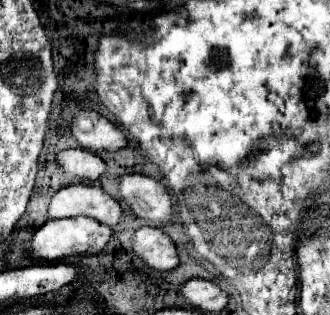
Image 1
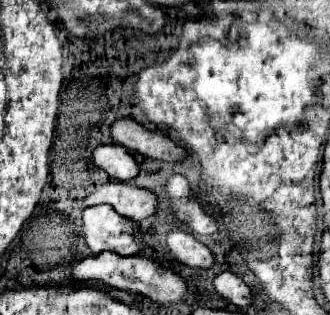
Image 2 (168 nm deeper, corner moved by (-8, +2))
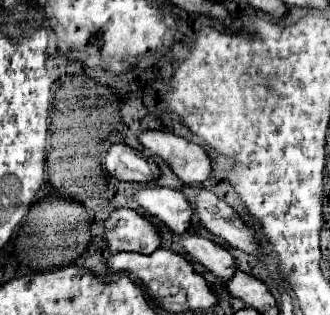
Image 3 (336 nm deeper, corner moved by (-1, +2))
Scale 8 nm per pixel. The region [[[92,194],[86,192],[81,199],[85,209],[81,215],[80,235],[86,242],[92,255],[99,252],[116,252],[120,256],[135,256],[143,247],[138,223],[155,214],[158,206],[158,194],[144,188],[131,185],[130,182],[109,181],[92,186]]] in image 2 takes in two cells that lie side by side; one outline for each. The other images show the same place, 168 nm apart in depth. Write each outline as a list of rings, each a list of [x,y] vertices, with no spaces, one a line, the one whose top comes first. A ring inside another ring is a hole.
[[[109,181],[92,186],[92,194],[86,192],[81,199],[84,209],[99,204],[109,204],[118,214],[136,223],[155,214],[158,206],[158,194],[144,188],[131,185],[130,182]]]
[[[109,204],[86,208],[79,231],[92,255],[109,251],[120,256],[135,256],[143,247],[138,223],[124,218]]]

